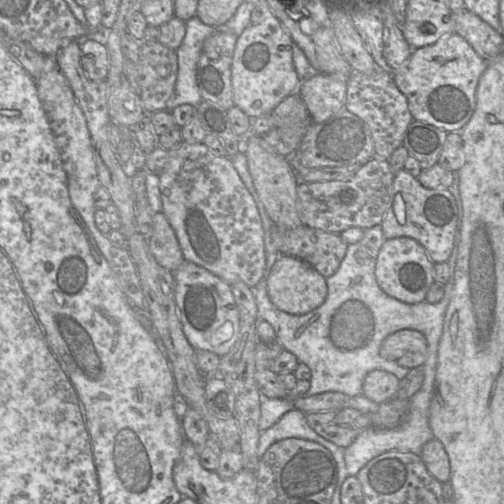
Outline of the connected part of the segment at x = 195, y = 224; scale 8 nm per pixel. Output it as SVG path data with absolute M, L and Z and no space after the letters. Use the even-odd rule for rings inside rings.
M183 141L178 148L173 148L168 151L168 161L159 175L159 188L162 200L162 213L166 216L176 234L184 260L193 262L207 269L226 281L229 285L236 282L243 282L250 288L254 288L262 278L266 267L264 231L255 201L234 168L231 158L214 155L203 143L191 144Z

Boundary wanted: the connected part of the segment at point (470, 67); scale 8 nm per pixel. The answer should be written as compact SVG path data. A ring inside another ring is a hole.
M456 32L444 34L435 43L412 49L410 56L392 71L397 88L405 95L413 120L446 132L460 131L476 107L476 91L488 62Z

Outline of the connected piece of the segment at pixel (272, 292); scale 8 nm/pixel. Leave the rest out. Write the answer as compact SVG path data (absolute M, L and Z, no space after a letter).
M280 255L270 270L267 292L271 302L278 309L294 315L307 314L324 302L327 296L326 278L303 260Z

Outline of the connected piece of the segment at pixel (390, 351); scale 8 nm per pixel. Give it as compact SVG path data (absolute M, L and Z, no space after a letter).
M402 329L387 336L380 354L388 361L407 368L422 368L427 360L428 343L418 330Z

